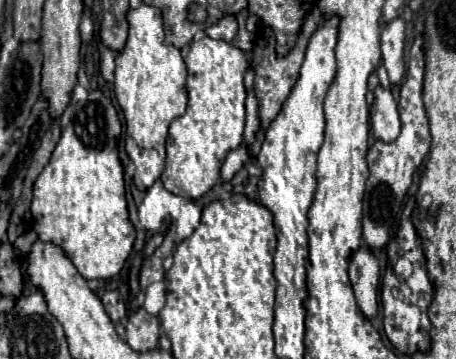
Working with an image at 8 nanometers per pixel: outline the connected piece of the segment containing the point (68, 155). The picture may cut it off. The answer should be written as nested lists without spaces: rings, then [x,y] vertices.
[[[92,90],[86,102],[74,106],[74,118],[62,130],[48,166],[34,182],[34,230],[44,242],[60,246],[86,280],[116,276],[136,238],[128,218],[124,166],[118,156],[122,124],[102,90]]]

